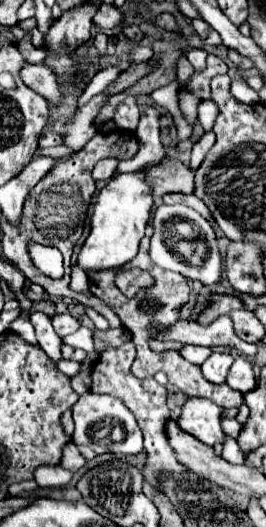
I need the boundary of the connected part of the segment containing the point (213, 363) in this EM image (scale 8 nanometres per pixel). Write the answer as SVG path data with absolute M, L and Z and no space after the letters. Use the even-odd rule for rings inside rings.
M214 351L202 365L202 373L204 377L208 377L210 383L226 383L226 375L228 375L228 369L232 365L234 357L230 353L218 353Z

